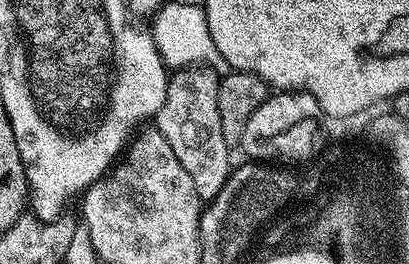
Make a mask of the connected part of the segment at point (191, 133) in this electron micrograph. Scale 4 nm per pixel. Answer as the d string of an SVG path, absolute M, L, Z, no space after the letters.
M208 65L173 70L166 89L166 101L154 116L155 130L170 141L170 149L174 149L178 161L182 161L182 169L190 173L190 181L194 181L194 189L202 201L218 197L222 185L230 177L230 144L222 137L222 121L218 118L220 81L221 76L215 75Z

